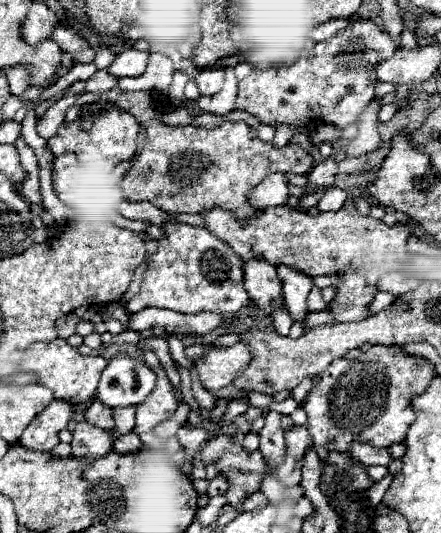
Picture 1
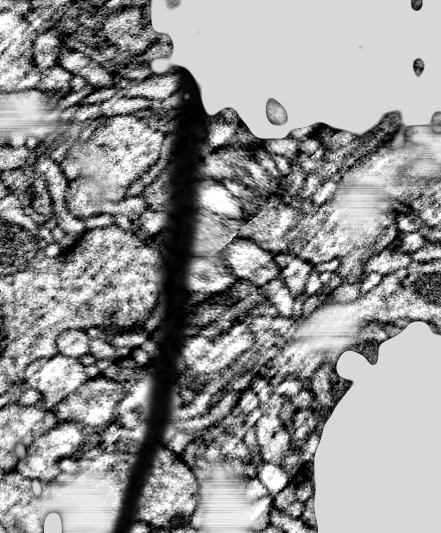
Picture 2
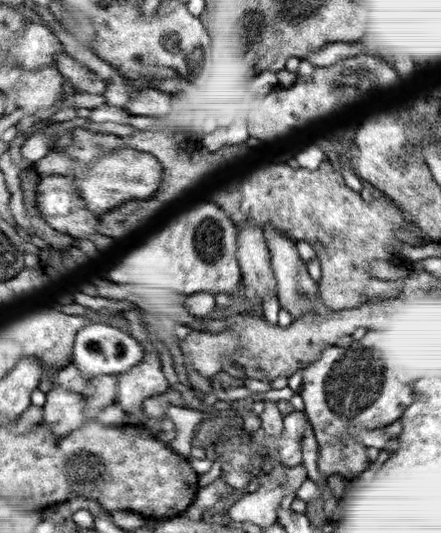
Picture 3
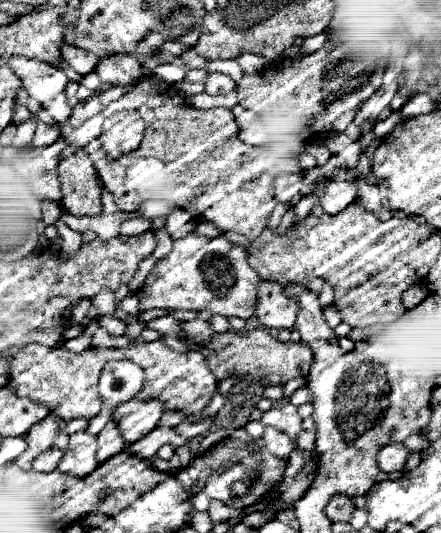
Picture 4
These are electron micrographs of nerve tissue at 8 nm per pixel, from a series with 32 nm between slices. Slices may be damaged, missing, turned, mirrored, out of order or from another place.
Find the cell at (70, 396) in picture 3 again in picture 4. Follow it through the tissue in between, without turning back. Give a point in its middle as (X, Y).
(80, 459)

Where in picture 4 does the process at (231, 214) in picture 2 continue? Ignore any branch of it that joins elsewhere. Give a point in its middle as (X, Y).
(287, 186)

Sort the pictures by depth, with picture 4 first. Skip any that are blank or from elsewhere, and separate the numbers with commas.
4, 3, 1, 2

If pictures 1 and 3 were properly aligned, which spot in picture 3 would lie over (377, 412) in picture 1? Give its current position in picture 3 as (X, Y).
(372, 395)

